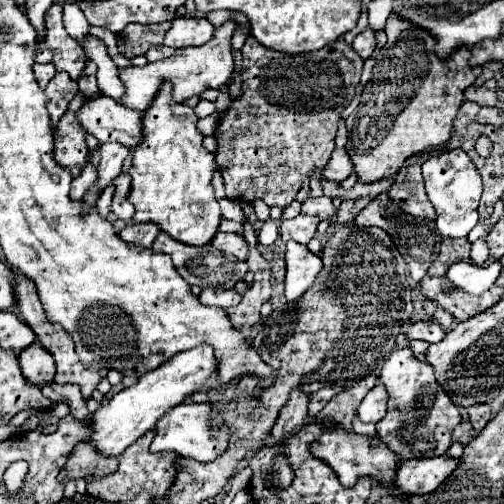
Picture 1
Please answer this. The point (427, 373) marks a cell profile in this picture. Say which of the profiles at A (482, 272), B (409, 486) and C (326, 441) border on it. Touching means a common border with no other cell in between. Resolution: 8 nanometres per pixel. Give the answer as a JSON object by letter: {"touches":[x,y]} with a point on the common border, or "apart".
{"A":"apart","B":{"touches":[424,457]},"C":{"touches":[389,448]}}

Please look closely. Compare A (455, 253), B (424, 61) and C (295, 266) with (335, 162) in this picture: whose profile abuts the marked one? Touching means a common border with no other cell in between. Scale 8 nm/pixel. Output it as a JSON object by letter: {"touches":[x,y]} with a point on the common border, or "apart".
{"A":"apart","B":{"touches":[349,158]},"C":"apart"}

